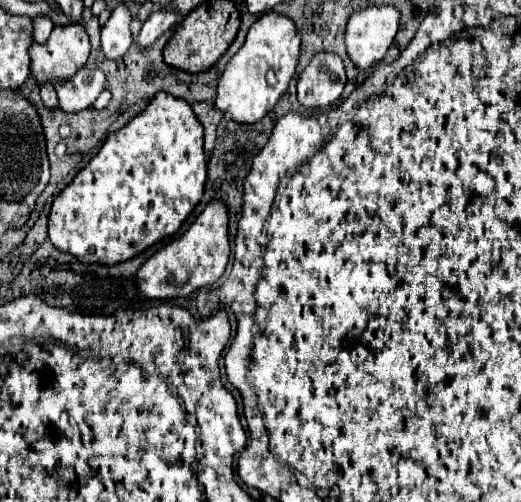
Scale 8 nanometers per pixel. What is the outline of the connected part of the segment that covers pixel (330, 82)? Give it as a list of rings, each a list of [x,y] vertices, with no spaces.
[[[318,52],[298,78],[298,100],[306,108],[326,108],[344,90],[346,68],[338,54]]]

